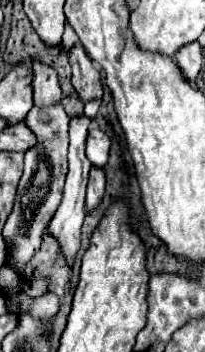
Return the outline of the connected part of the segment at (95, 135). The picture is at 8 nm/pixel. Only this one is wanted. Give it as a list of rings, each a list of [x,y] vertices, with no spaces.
[[[91,128],[89,136],[87,136],[87,158],[93,166],[103,168],[107,164],[109,158],[109,138],[99,130],[99,128]]]

